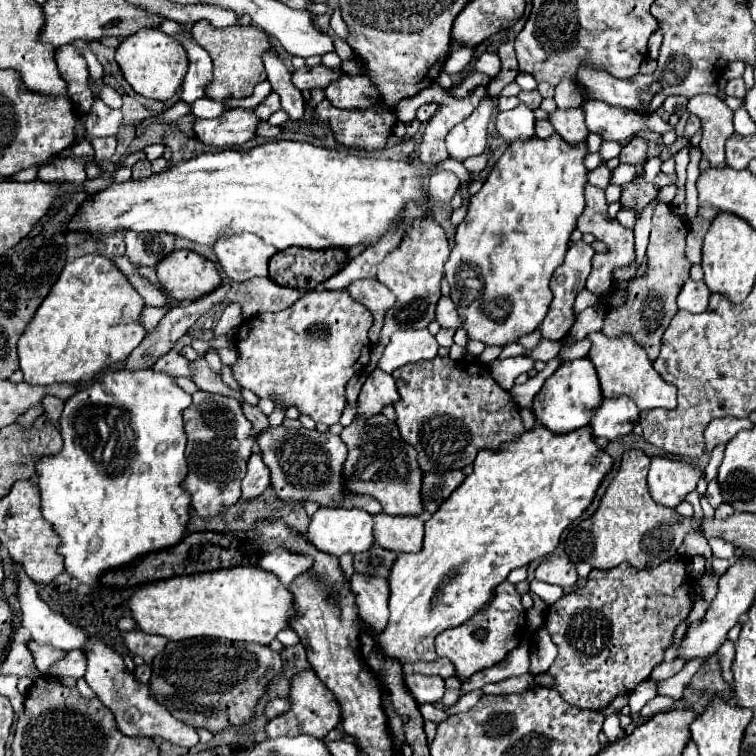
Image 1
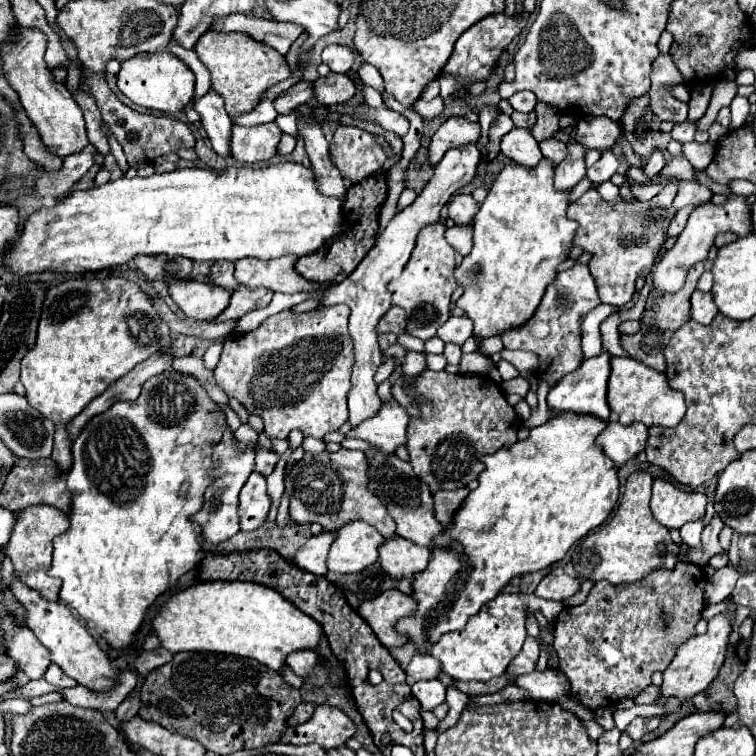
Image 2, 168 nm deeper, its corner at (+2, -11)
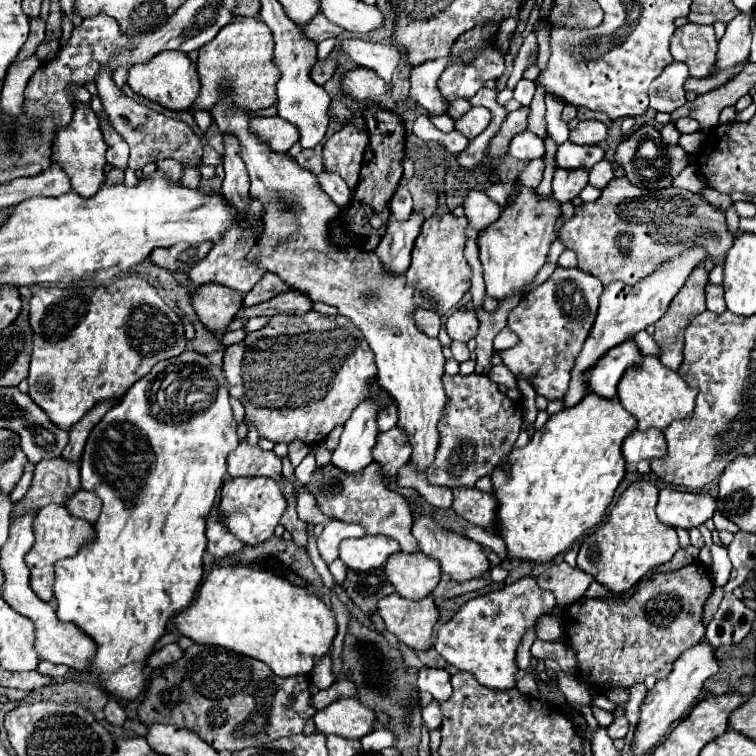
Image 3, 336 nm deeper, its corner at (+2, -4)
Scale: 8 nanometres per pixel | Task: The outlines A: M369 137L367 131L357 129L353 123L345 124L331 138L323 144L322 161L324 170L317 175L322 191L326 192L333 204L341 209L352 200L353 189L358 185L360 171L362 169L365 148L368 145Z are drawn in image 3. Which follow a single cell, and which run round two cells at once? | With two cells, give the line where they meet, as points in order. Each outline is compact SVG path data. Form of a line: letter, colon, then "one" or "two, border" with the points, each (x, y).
A: two, border (324, 169), (336, 172), (352, 190)

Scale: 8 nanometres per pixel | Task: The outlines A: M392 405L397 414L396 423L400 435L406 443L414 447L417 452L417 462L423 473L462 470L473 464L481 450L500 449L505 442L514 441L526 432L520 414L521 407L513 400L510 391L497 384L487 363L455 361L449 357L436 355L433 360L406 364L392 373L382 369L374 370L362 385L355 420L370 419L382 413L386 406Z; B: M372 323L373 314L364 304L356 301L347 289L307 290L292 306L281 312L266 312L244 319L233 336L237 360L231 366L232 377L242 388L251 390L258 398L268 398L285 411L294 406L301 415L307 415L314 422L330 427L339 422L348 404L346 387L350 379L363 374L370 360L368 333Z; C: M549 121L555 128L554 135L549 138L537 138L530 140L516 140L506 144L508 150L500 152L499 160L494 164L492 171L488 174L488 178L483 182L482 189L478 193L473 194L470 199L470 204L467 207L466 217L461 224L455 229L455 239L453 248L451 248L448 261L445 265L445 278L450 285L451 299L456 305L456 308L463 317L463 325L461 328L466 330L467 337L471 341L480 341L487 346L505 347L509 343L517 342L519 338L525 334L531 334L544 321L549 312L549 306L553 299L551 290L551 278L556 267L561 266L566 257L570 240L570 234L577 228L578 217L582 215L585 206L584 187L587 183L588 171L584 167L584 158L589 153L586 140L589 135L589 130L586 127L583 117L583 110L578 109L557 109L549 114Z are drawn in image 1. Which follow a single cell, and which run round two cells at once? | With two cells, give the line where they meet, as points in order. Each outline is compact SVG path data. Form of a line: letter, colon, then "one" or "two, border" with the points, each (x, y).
A: two, border (391, 373), (400, 397), (392, 404)
B: one
C: two, border (555, 133), (571, 146), (575, 146), (580, 142), (585, 143)

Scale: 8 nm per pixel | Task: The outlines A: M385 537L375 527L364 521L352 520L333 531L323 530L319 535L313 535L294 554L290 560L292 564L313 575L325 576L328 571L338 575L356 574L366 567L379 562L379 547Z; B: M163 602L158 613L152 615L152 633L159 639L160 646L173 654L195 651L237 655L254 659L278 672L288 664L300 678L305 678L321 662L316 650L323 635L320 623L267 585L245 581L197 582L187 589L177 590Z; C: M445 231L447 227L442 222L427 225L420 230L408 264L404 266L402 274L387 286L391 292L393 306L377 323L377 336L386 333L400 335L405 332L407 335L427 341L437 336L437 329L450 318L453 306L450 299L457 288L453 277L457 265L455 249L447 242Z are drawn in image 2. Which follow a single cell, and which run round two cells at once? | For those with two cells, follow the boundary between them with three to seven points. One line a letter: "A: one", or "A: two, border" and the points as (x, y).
A: two, border (334, 531), (334, 539), (327, 550), (325, 558), (328, 570)
B: two, border (315, 649), (293, 650), (285, 658), (286, 663)
C: two, border (393, 305), (399, 306), (405, 314), (404, 331)

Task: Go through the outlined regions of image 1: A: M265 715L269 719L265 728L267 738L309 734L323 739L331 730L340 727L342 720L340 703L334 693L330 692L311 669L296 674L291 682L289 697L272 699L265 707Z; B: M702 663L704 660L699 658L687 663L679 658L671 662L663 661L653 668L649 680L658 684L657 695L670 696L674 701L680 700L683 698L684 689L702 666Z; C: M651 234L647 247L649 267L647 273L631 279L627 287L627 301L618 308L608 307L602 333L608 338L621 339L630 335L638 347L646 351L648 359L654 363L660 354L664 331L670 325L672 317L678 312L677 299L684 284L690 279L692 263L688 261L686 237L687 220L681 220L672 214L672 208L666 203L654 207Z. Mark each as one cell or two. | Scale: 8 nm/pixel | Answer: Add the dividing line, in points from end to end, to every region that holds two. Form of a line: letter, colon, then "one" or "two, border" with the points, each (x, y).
A: two, border (289, 697), (290, 709), (269, 720)
B: two, border (685, 663), (674, 675), (658, 684)
C: one

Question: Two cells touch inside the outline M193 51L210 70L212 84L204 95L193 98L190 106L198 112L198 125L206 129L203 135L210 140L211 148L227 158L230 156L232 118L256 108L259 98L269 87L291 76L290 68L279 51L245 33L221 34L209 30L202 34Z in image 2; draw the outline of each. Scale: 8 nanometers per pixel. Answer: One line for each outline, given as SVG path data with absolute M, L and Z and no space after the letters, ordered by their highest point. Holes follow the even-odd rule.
M209 30L202 34L193 51L210 70L211 89L225 98L226 112L231 118L252 111L269 87L291 76L285 56L245 33L221 34Z
M209 89L199 98L193 98L190 106L198 112L200 116L198 125L206 129L203 135L210 140L214 152L221 157L229 157L233 121L226 112L225 98Z

